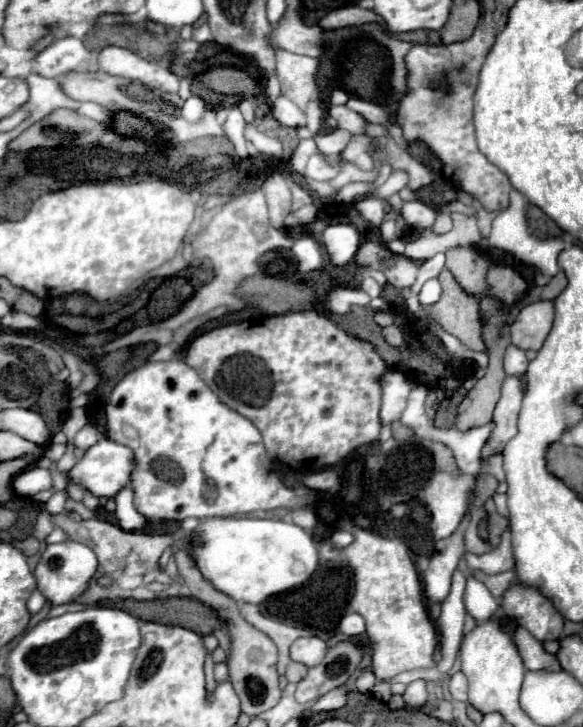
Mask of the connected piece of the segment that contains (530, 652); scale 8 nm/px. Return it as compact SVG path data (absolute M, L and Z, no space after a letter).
M522 625L514 627L514 645L518 647L518 653L526 665L526 669L538 671L538 669L558 669L560 663L554 655L546 653L540 645L540 641L536 641Z

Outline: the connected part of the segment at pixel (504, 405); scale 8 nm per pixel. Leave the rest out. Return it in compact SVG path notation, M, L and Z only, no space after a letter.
M506 377L502 385L500 401L496 403L492 421L492 437L488 437L488 445L484 445L484 457L492 457L492 453L502 453L504 445L516 435L516 421L522 405L522 383L518 377Z

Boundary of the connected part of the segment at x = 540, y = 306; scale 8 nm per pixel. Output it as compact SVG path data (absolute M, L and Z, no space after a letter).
M536 301L526 305L516 321L510 325L510 341L518 349L540 349L552 329L554 305L552 301Z

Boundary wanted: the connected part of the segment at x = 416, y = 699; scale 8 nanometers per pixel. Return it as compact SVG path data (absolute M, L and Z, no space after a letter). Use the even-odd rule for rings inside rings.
M418 679L418 681L412 681L408 687L406 687L406 693L404 693L404 699L408 703L408 707L418 707L422 703L426 703L426 683L424 679Z

